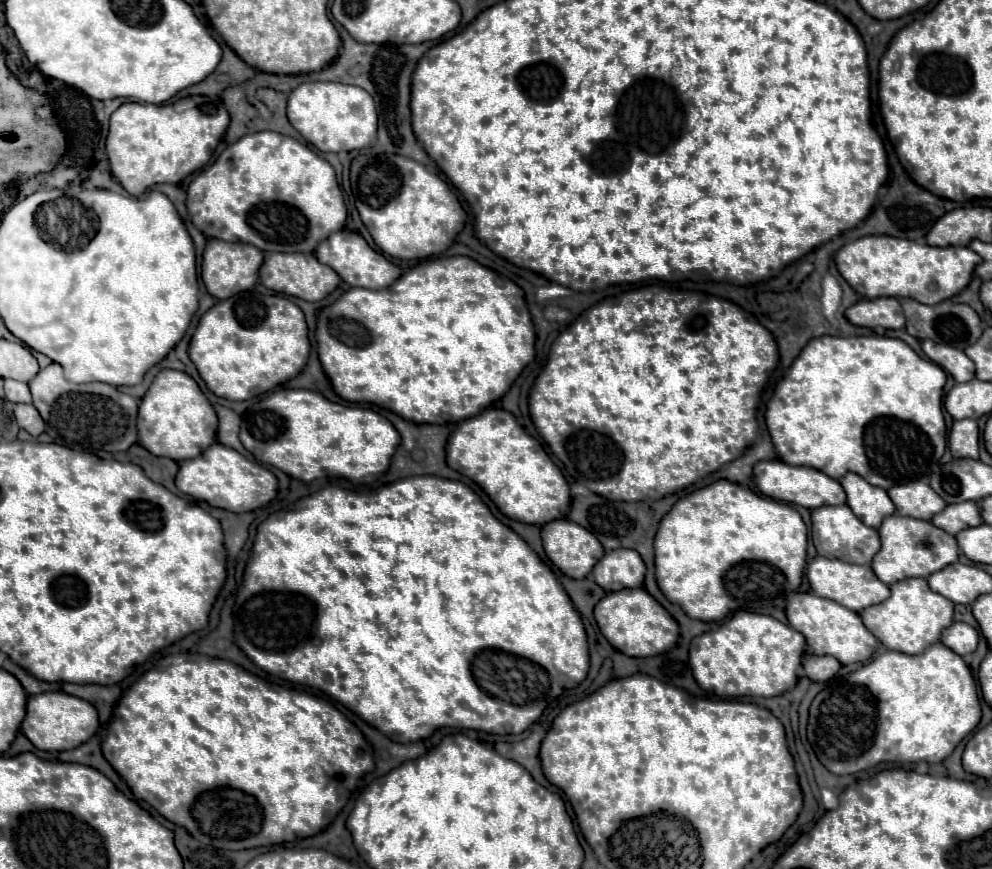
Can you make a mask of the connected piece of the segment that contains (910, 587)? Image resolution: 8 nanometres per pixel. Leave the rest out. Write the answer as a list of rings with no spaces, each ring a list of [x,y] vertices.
[[[906,578],[890,586],[890,598],[860,612],[866,628],[888,648],[902,654],[922,654],[930,644],[940,642],[942,630],[954,622],[954,602],[932,592],[924,578]]]

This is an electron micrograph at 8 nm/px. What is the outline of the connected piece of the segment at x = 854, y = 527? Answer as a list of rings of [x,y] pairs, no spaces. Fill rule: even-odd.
[[[820,506],[812,510],[812,542],[820,556],[844,558],[850,564],[870,564],[874,552],[880,548],[878,530],[862,524],[850,506]]]

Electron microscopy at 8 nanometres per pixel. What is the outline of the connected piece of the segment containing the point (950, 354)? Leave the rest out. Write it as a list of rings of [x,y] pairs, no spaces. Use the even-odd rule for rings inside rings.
[[[922,340],[922,350],[932,362],[950,372],[956,382],[968,382],[976,376],[974,362],[958,348],[952,348],[948,344],[936,344],[932,340]]]

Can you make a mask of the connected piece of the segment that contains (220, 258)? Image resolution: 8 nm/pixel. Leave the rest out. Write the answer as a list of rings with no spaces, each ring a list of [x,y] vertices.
[[[214,238],[208,240],[202,260],[202,280],[206,284],[206,290],[218,300],[226,300],[226,296],[236,296],[238,292],[250,290],[258,282],[258,268],[262,266],[262,260],[262,250],[250,244],[234,244]]]

